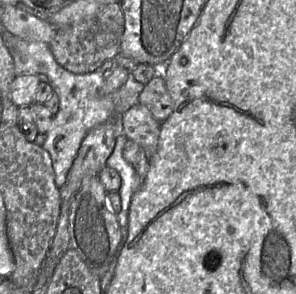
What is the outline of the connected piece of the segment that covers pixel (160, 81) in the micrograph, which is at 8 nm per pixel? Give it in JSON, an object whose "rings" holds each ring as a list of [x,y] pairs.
{"rings":[[[161,74],[155,75],[145,84],[139,96],[139,102],[145,105],[159,122],[168,119],[174,109],[173,99]]]}

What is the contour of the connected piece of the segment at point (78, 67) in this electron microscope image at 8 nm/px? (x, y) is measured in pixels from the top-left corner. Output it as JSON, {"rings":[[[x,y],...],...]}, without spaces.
{"rings":[[[111,3],[89,17],[57,28],[54,39],[48,45],[55,60],[63,68],[75,74],[89,73],[120,54],[124,29],[125,18],[121,3]]]}

